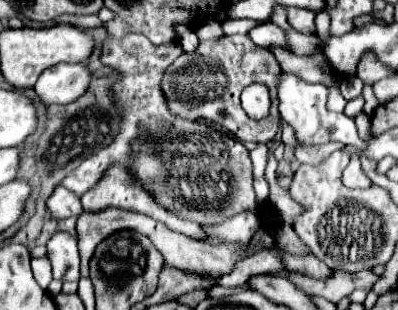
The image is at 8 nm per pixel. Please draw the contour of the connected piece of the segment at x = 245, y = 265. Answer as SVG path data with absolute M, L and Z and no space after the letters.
M260 251L258 255L238 261L236 267L232 269L232 273L226 273L224 277L220 277L218 283L238 287L252 273L278 273L278 271L280 273L286 271L286 263L280 259L280 255L276 255L274 251Z

